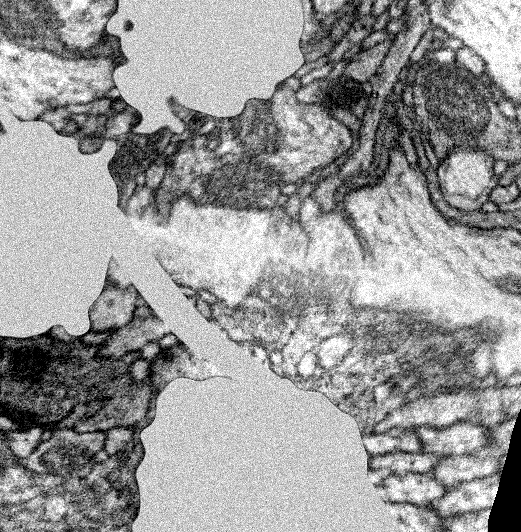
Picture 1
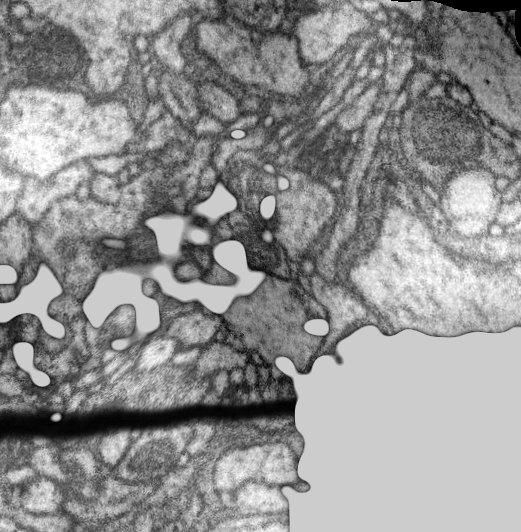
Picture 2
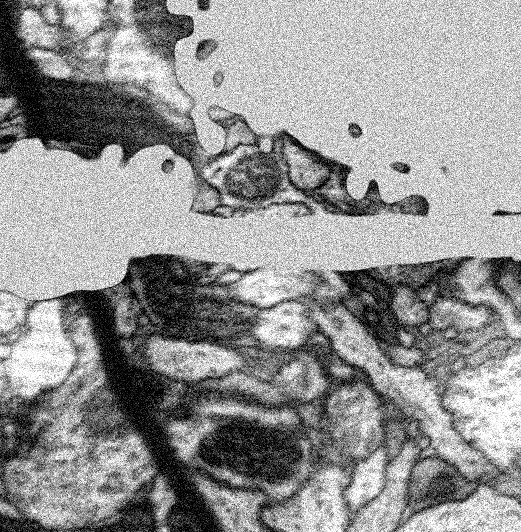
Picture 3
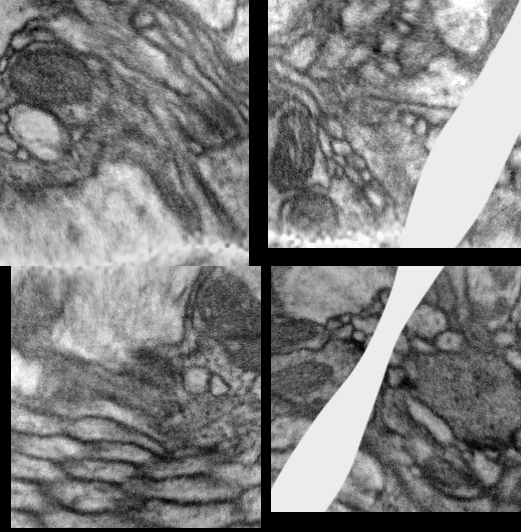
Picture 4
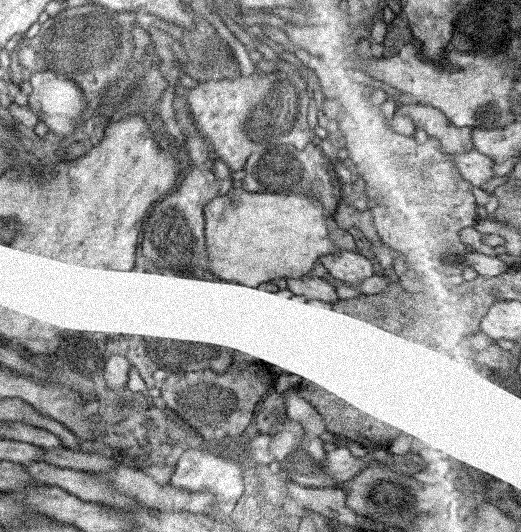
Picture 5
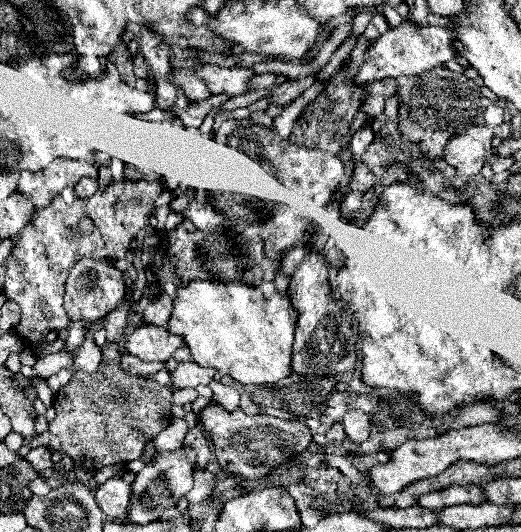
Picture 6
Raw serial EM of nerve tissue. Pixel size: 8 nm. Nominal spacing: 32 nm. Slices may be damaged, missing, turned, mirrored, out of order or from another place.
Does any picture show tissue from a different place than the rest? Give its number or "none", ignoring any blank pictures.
3

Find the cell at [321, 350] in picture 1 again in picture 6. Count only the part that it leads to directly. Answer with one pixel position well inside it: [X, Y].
[355, 421]

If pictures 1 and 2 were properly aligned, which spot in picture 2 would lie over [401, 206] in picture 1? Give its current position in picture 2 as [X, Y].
[404, 258]

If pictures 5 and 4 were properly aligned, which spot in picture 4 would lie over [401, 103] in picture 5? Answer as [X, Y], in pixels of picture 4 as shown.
[435, 120]

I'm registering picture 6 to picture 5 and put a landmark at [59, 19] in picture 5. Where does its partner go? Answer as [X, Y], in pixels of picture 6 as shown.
[462, 82]

